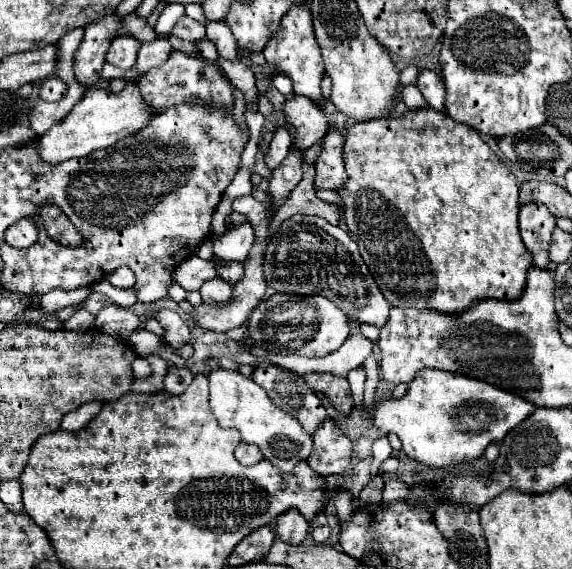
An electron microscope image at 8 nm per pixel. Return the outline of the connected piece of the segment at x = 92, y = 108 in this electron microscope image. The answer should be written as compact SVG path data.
M129 82L117 94L111 90L89 88L89 90L85 90L83 98L75 104L75 108L71 110L71 114L65 120L55 124L49 132L45 132L39 138L39 154L49 166L61 164L71 158L87 156L93 150L113 146L117 140L135 134L137 130L141 130L143 126L149 124L153 114L157 114L157 112L151 110L147 102L143 102L141 92L137 90L135 82Z

